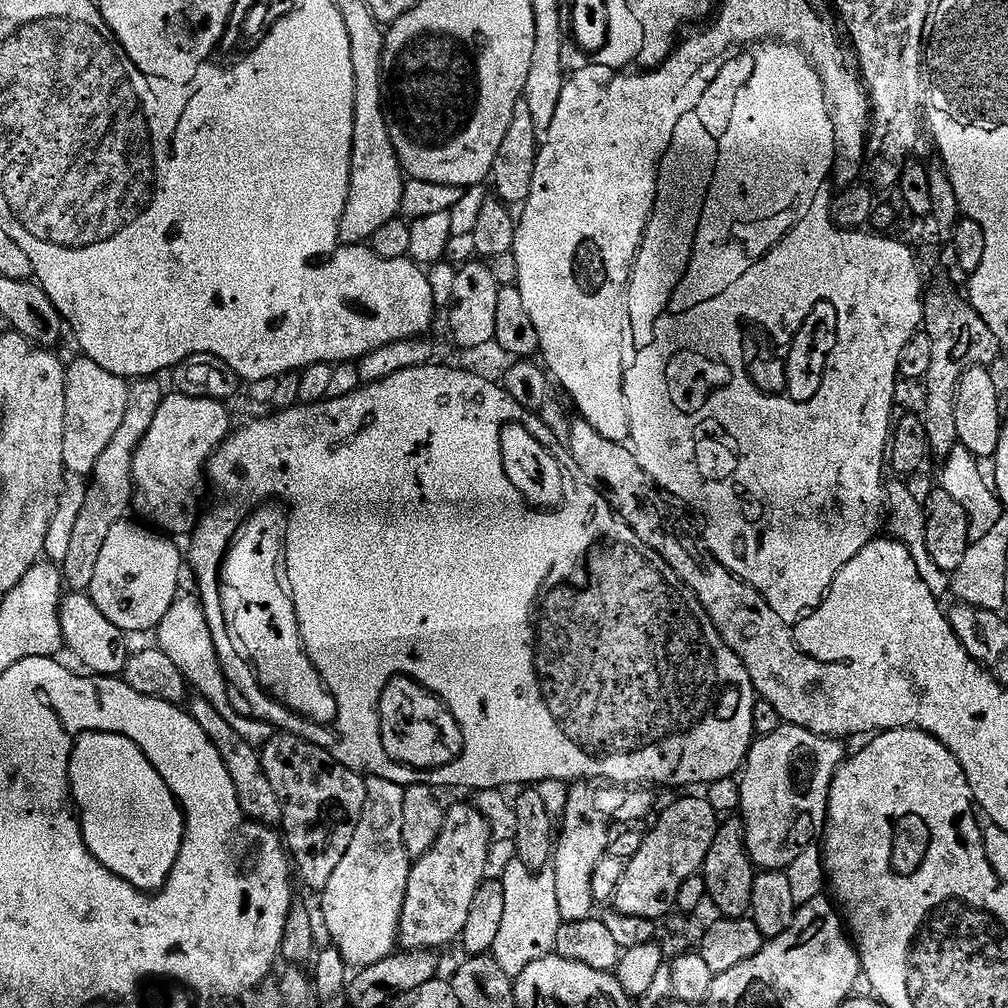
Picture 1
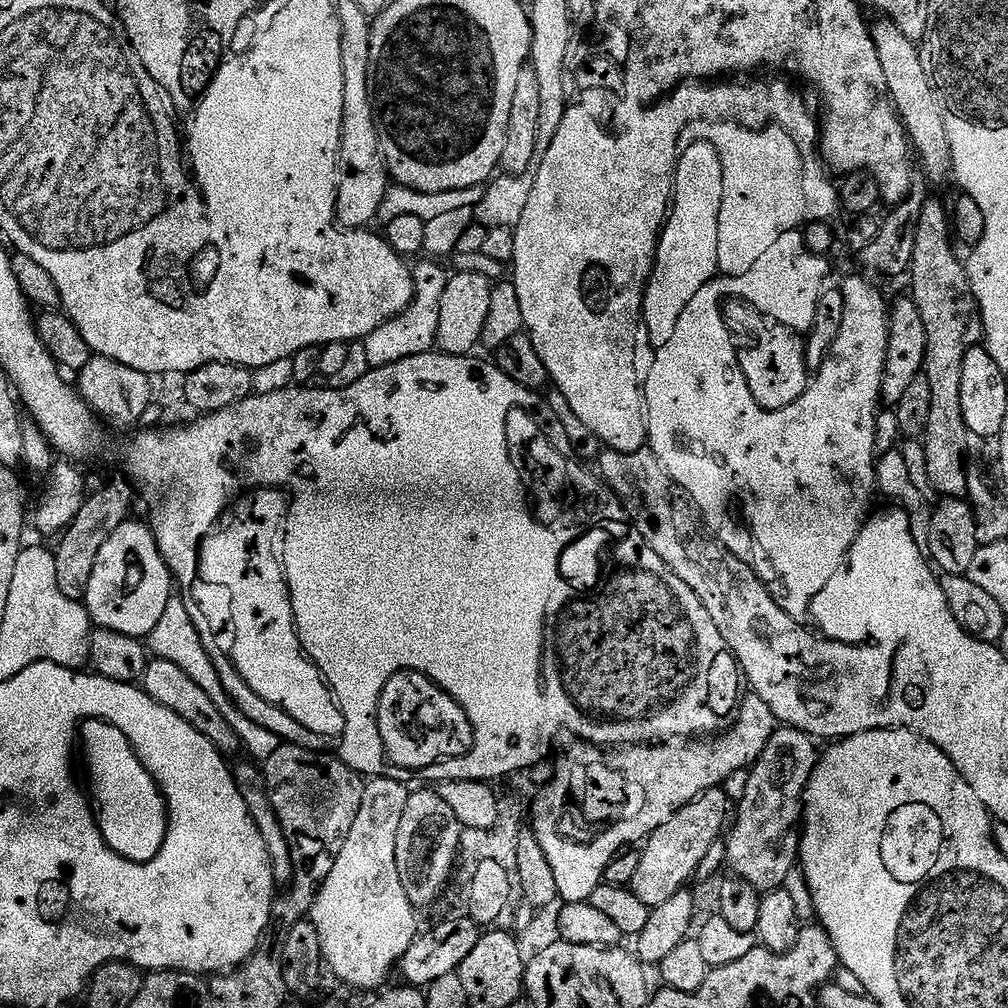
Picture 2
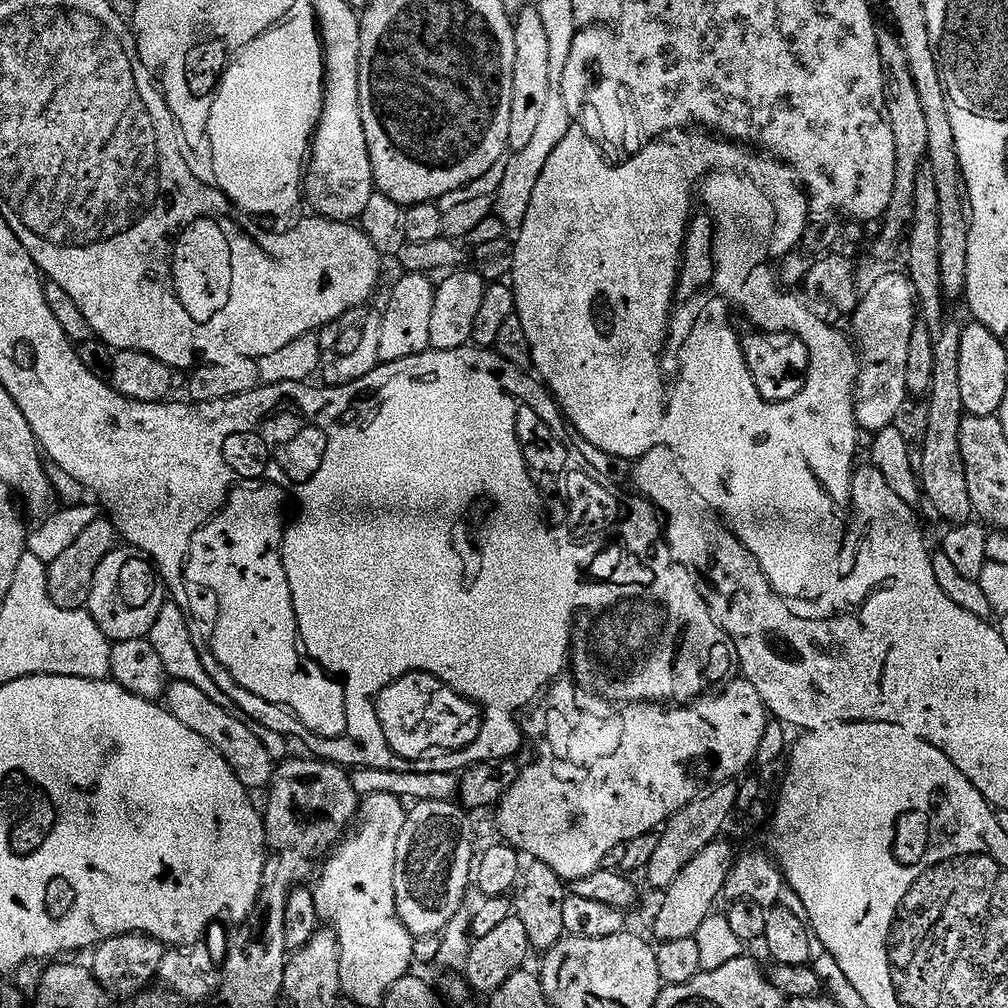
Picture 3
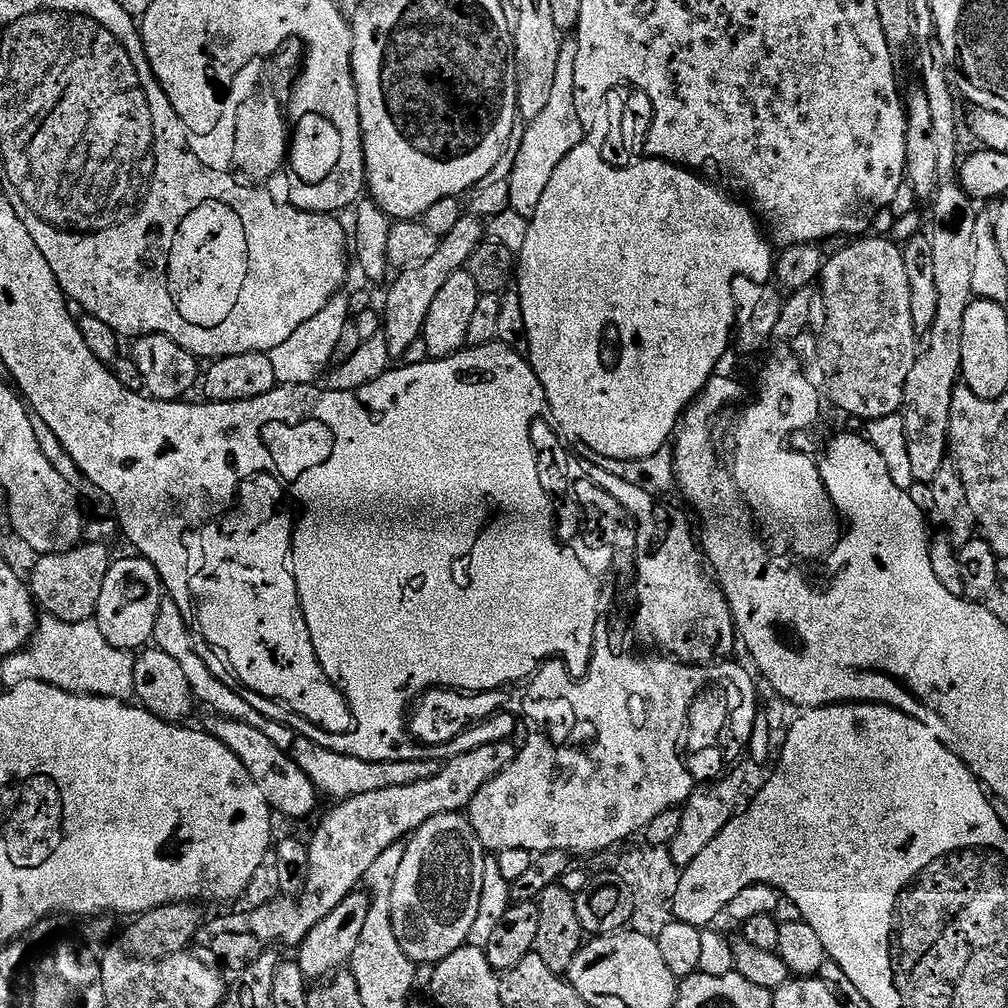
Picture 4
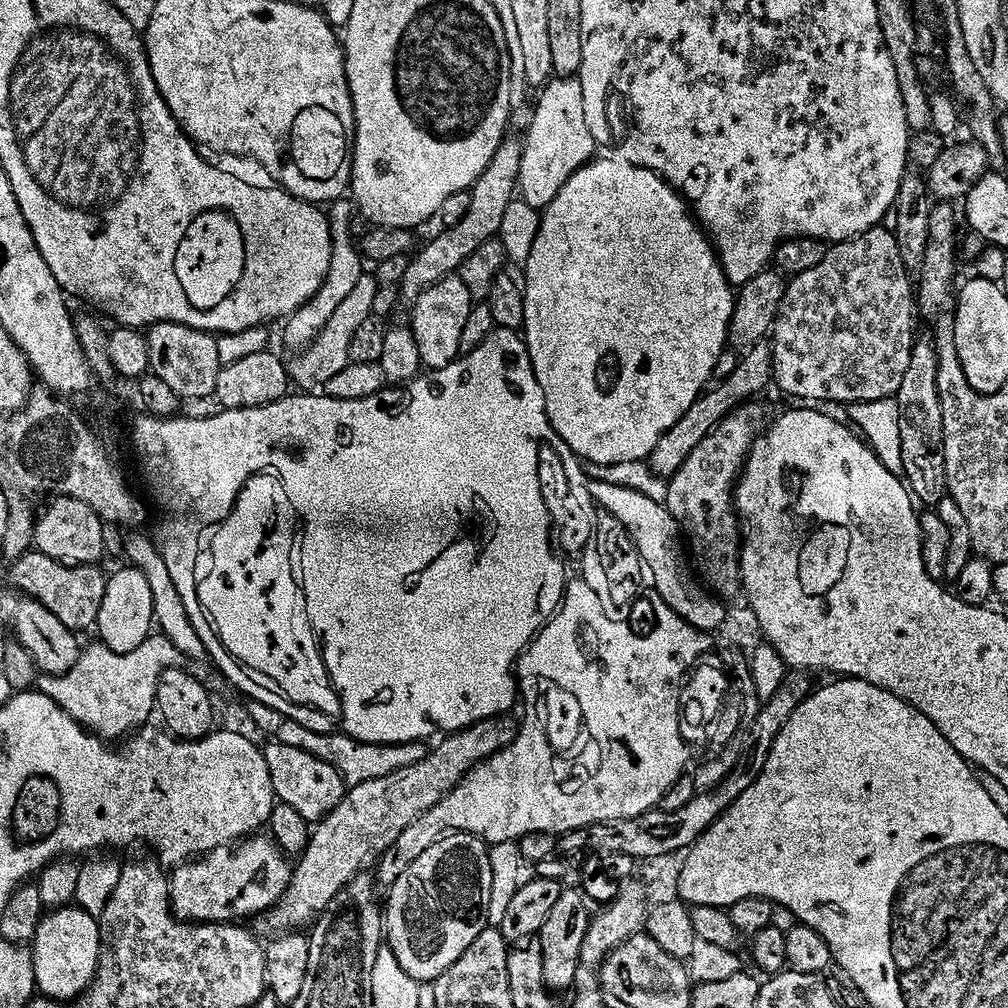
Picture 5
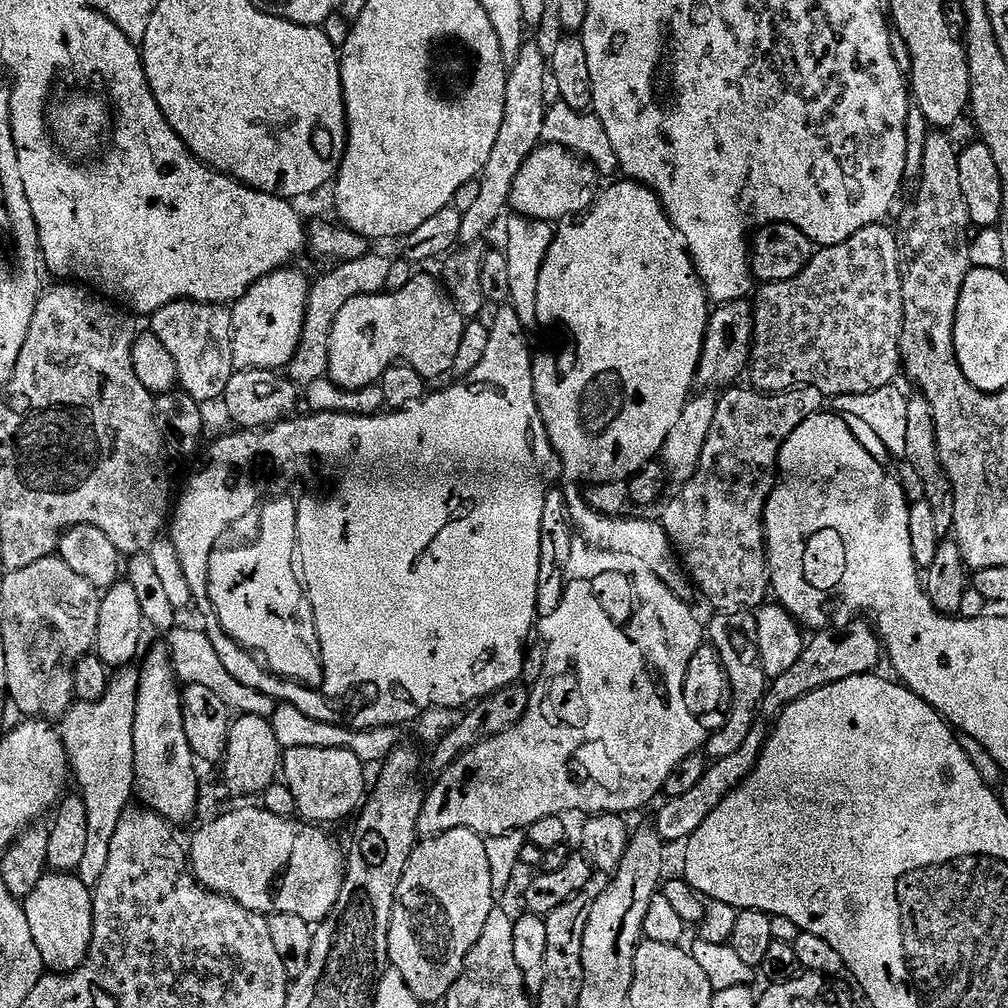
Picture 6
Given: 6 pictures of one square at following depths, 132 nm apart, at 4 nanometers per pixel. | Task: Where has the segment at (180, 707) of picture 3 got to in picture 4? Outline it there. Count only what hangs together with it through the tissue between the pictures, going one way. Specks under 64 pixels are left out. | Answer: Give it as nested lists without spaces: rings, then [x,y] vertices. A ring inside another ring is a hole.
[[[216,718],[212,725],[207,725],[206,731],[214,738],[218,738],[218,742],[234,750],[234,754],[238,754],[254,782],[258,782],[262,794],[266,794],[269,804],[279,815],[281,812],[284,816],[293,816],[294,819],[300,820],[315,810],[316,796],[318,797],[315,781],[302,770],[302,766],[298,766],[298,762],[292,760],[285,749],[283,752],[276,745],[279,743],[269,733],[254,730],[254,726],[244,724],[240,720],[227,718]]]

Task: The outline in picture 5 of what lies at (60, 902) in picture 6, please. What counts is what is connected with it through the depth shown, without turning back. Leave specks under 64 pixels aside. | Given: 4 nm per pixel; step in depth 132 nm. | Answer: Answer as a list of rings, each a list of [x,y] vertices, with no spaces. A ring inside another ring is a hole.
[[[79,906],[49,911],[30,945],[34,978],[41,997],[61,1002],[79,1000],[92,983],[100,965],[100,921]]]

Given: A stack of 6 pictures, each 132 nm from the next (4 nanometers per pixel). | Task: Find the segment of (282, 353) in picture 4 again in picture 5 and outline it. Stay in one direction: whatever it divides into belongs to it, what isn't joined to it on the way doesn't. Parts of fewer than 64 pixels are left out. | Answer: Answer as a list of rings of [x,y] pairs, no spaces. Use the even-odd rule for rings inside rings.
[[[348,196],[332,201],[328,208],[328,217],[331,226],[332,254],[327,278],[311,302],[304,304],[295,315],[289,317],[284,326],[286,327],[284,338],[290,347],[298,348],[296,350],[305,350],[314,343],[340,304],[354,292],[354,288],[366,273],[363,255],[356,240],[354,242],[352,238],[352,220],[356,218],[355,201]]]

